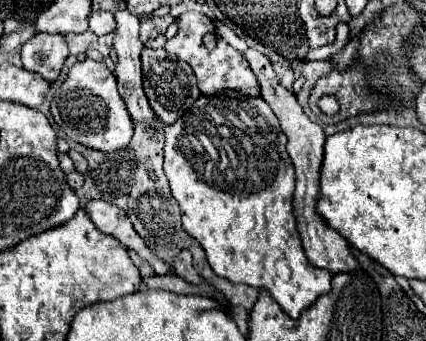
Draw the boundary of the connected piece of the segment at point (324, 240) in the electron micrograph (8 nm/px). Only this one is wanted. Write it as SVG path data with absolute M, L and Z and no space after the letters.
M250 49L246 51L246 59L254 71L254 75L260 81L262 87L262 99L270 105L270 109L274 111L274 115L280 121L282 131L288 137L288 155L294 163L296 169L296 191L294 191L294 215L298 221L298 233L302 237L302 245L304 245L304 253L308 255L308 261L312 261L312 265L318 265L320 269L328 269L332 273L348 273L348 271L356 271L360 269L352 249L348 247L348 243L340 237L338 231L332 231L324 221L320 221L320 215L316 213L316 199L318 199L318 179L320 179L320 165L322 165L322 147L326 141L326 135L322 131L322 127L318 123L312 123L306 113L302 111L302 107L298 105L296 97L292 93L288 93L278 81L276 75L272 71L270 59L256 51Z

